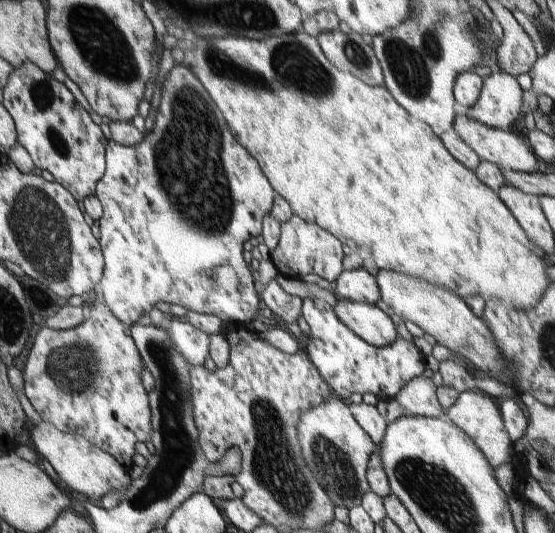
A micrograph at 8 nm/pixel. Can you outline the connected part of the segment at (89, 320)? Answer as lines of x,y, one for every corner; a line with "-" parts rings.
95,297
85,309
85,321
73,329
55,331
51,327
41,327
33,339
23,367
23,391
41,421
51,423
61,433
81,435
91,441
101,451
113,455
127,471
131,465
131,455
135,455
133,445
137,441
149,439
149,407
147,393
139,383
141,361
137,355
137,345
129,337
129,327
125,327
107,309
103,299

